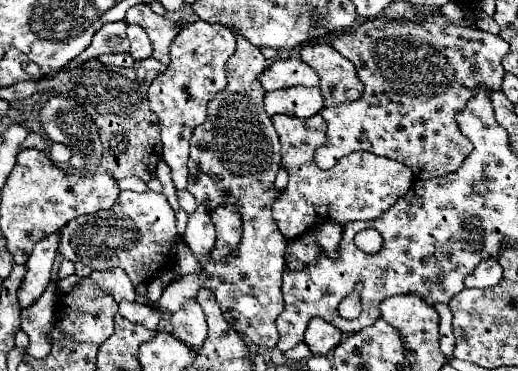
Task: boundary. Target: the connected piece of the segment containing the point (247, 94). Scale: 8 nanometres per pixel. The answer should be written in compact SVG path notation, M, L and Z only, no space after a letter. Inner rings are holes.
M237 35L237 49L227 61L227 87L209 101L207 119L203 125L193 129L191 137L187 191L197 199L197 211L189 217L183 241L193 251L201 271L177 277L169 287L165 287L157 303L169 313L175 313L183 301L195 299L197 291L207 287L215 293L225 321L239 335L247 335L259 347L275 347L279 341L275 319L283 311L281 275L285 271L283 253L287 239L281 237L271 217L271 205L277 199L273 181L279 171L281 145L271 125L271 117L263 109L265 89L257 81L265 67L267 59L263 53ZM225 203L239 209L243 235L231 255L217 261L211 257L215 247L211 211Z

